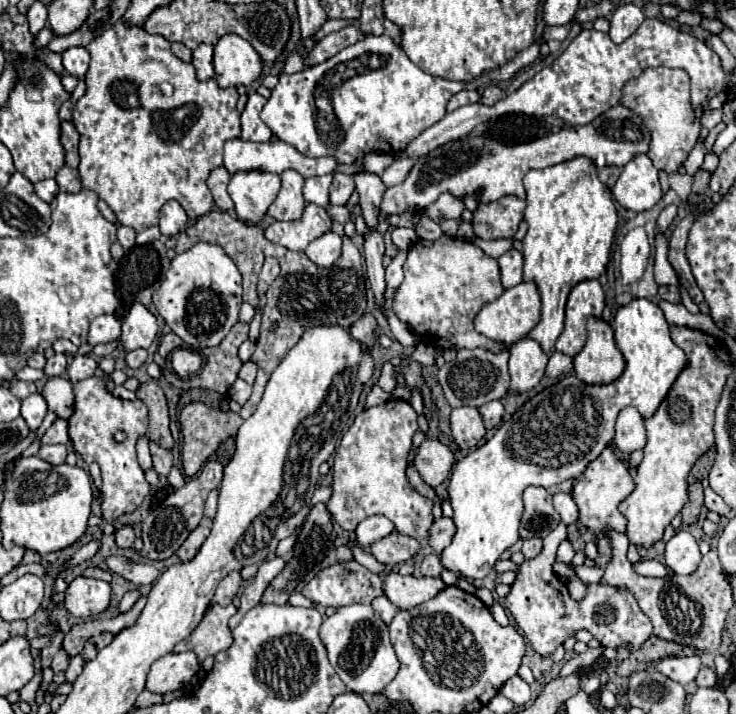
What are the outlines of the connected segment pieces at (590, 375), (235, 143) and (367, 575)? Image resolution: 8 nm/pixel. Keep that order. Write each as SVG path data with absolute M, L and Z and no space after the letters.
M591 316L587 320L587 342L573 362L577 378L587 384L609 384L625 370L625 360L617 350L613 330L603 318Z
M233 138L229 142L225 142L225 152L223 152L223 162L225 168L235 174L239 170L265 170L265 172L275 172L281 174L283 170L297 170L301 176L309 178L309 176L323 176L323 174L333 174L339 166L339 160L335 156L321 156L321 158L309 158L305 154L301 154L299 150L295 150L293 146L289 146L287 142L275 140L271 142L249 142L243 138Z
M355 560L329 566L329 570L317 574L303 590L303 596L313 604L335 608L357 602L371 604L371 600L381 594L383 580Z

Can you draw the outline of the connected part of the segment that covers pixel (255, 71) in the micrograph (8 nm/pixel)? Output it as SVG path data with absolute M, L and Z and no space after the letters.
M225 34L215 44L215 80L221 88L249 86L263 72L263 62L249 42L237 34Z

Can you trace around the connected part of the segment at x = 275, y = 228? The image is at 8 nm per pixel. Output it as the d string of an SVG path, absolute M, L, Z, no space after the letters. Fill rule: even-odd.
M307 204L305 212L299 220L275 221L264 231L269 242L281 244L289 250L305 250L311 240L331 230L331 218L325 208L317 204Z

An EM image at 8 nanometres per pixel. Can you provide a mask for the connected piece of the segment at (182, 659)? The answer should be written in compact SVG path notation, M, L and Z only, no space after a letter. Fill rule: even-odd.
M193 652L167 654L159 658L147 676L147 690L155 694L167 694L185 686L199 670L197 656Z

